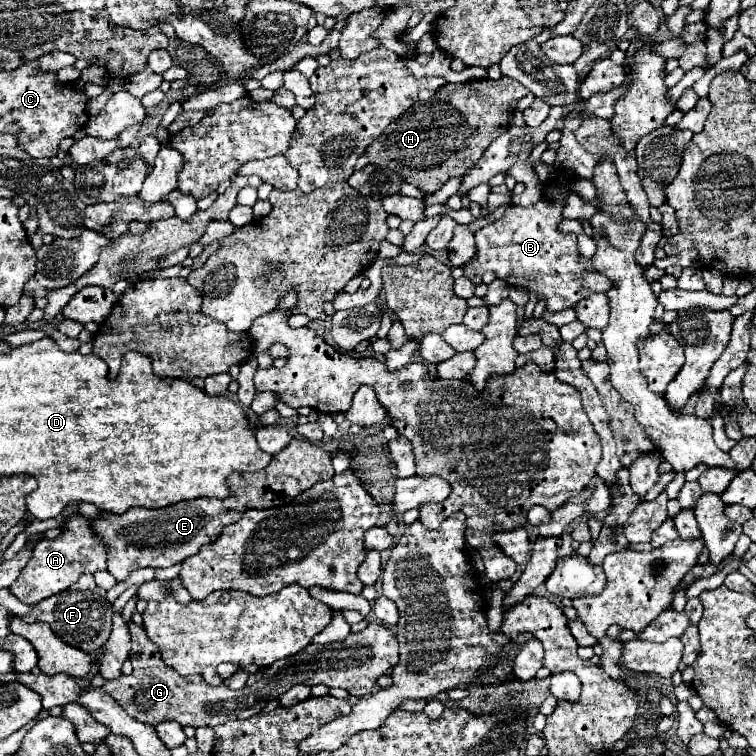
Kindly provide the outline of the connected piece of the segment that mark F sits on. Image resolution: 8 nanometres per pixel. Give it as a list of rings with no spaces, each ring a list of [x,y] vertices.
[[[82,575],[72,587],[66,591],[52,595],[36,605],[28,607],[28,613],[22,615],[24,623],[34,623],[34,621],[46,621],[50,629],[60,637],[64,643],[72,647],[80,647],[86,653],[94,653],[98,647],[102,647],[110,635],[110,625],[112,625],[112,605],[106,599],[106,591],[100,589],[94,583],[92,575]]]

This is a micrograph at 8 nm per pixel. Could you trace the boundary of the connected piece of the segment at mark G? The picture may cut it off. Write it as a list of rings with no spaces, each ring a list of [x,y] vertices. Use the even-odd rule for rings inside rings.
[[[132,621],[128,623],[130,637],[132,637],[132,649],[130,649],[130,661],[134,671],[130,675],[122,675],[114,683],[104,683],[102,691],[114,697],[124,711],[150,725],[158,725],[162,721],[178,721],[180,725],[190,727],[218,727],[232,719],[248,719],[256,713],[260,713],[268,701],[278,699],[282,693],[286,693],[296,683],[308,683],[308,685],[328,685],[328,687],[340,687],[346,689],[350,695],[368,697],[374,691],[376,679],[384,675],[388,669],[396,665],[398,659],[398,641],[394,637],[394,631],[384,623],[368,623],[368,627],[360,633],[350,633],[344,641],[328,643],[328,645],[308,645],[300,653],[274,661],[270,667],[264,669],[264,677],[256,681],[254,685],[248,685],[240,691],[232,691],[226,685],[208,685],[200,675],[178,675],[172,667],[168,667],[162,661],[158,645],[154,645],[146,631]]]

